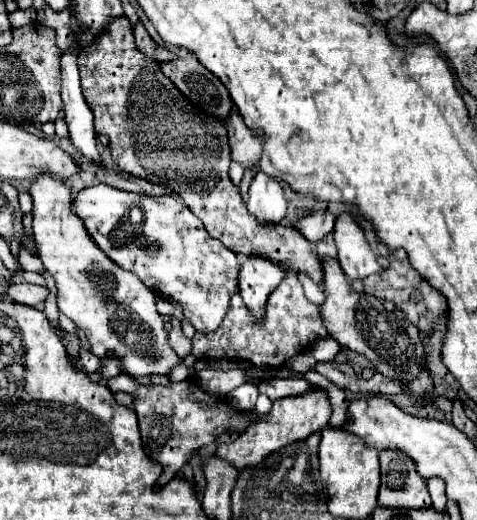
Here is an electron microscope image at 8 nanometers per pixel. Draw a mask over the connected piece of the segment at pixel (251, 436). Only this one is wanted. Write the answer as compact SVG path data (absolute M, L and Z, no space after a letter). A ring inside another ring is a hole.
M315 389L313 393L305 393L301 397L287 397L283 401L275 401L271 413L267 417L259 419L257 423L251 423L247 427L247 431L241 433L231 445L225 445L225 447L219 445L215 449L215 455L225 459L227 463L231 463L241 473L241 469L259 465L259 461L263 461L271 453L279 451L281 447L285 447L293 441L305 441L311 433L321 431L323 427L327 427L329 417L331 417L331 403L329 403L325 389Z

